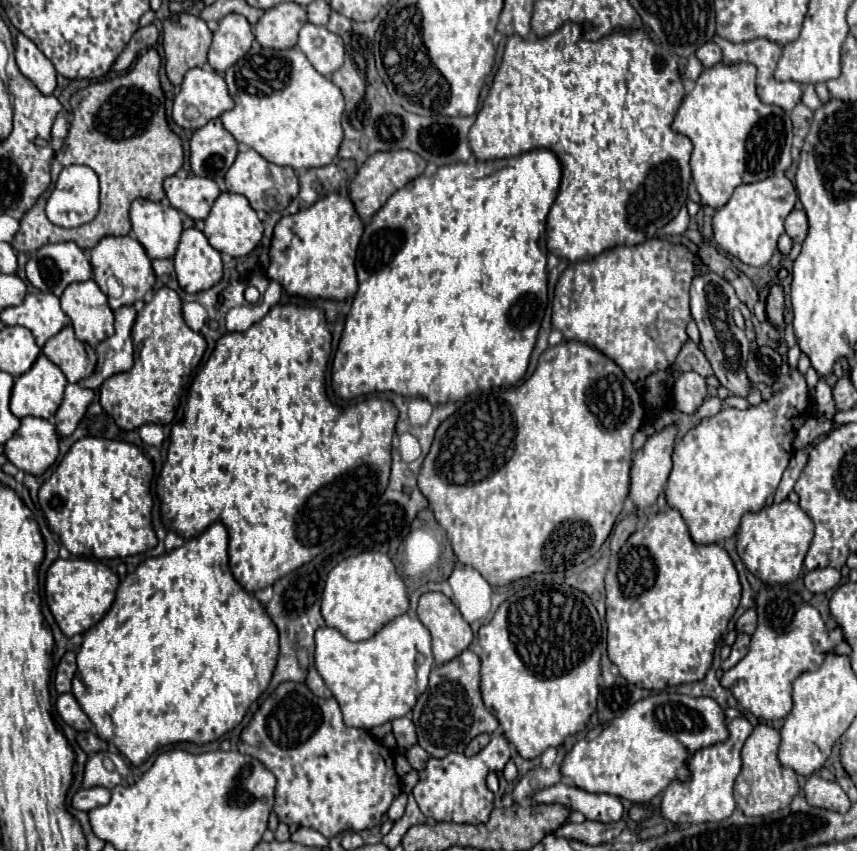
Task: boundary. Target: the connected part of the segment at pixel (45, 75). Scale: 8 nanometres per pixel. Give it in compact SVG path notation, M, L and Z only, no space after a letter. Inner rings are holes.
M18 34L16 40L16 64L20 72L30 82L34 82L44 96L52 96L56 88L56 70L52 62L36 48L36 44L22 34Z

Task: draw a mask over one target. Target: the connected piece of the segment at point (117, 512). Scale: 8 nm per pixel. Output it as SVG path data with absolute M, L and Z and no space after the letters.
M86 436L80 438L68 450L64 460L58 464L56 472L46 482L42 482L38 502L48 518L50 530L60 536L62 544L68 548L72 556L88 554L98 560L126 558L132 554L152 550L158 544L158 538L152 528L152 506L154 506L150 494L152 476L154 476L152 460L144 452L140 452L134 444Z

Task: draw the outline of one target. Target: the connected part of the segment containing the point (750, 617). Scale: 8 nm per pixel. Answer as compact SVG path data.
M746 610L738 620L736 620L736 632L738 634L754 634L756 628L756 612Z

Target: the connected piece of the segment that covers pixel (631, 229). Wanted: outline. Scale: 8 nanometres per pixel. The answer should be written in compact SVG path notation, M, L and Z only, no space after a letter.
M566 22L560 30L554 34L548 34L544 38L526 40L518 34L510 36L504 48L502 64L494 76L494 84L490 88L488 98L482 104L482 110L478 112L478 118L474 126L470 128L468 140L472 152L478 156L478 160L494 160L494 158L510 158L534 148L548 148L554 154L558 154L558 160L562 164L562 182L556 202L550 208L548 220L546 220L546 246L552 254L566 258L570 262L574 260L588 260L590 256L598 256L598 252L604 252L606 248L614 248L614 244L640 244L642 240L654 238L660 228L664 228L686 204L688 200L688 184L692 180L690 170L690 154L692 154L692 142L684 136L672 130L674 112L678 110L678 104L684 98L684 84L680 76L680 64L678 58L656 44L650 36L648 28L632 28L632 30L616 30L608 36L602 36L600 40L588 42L582 38L582 28L576 22Z

